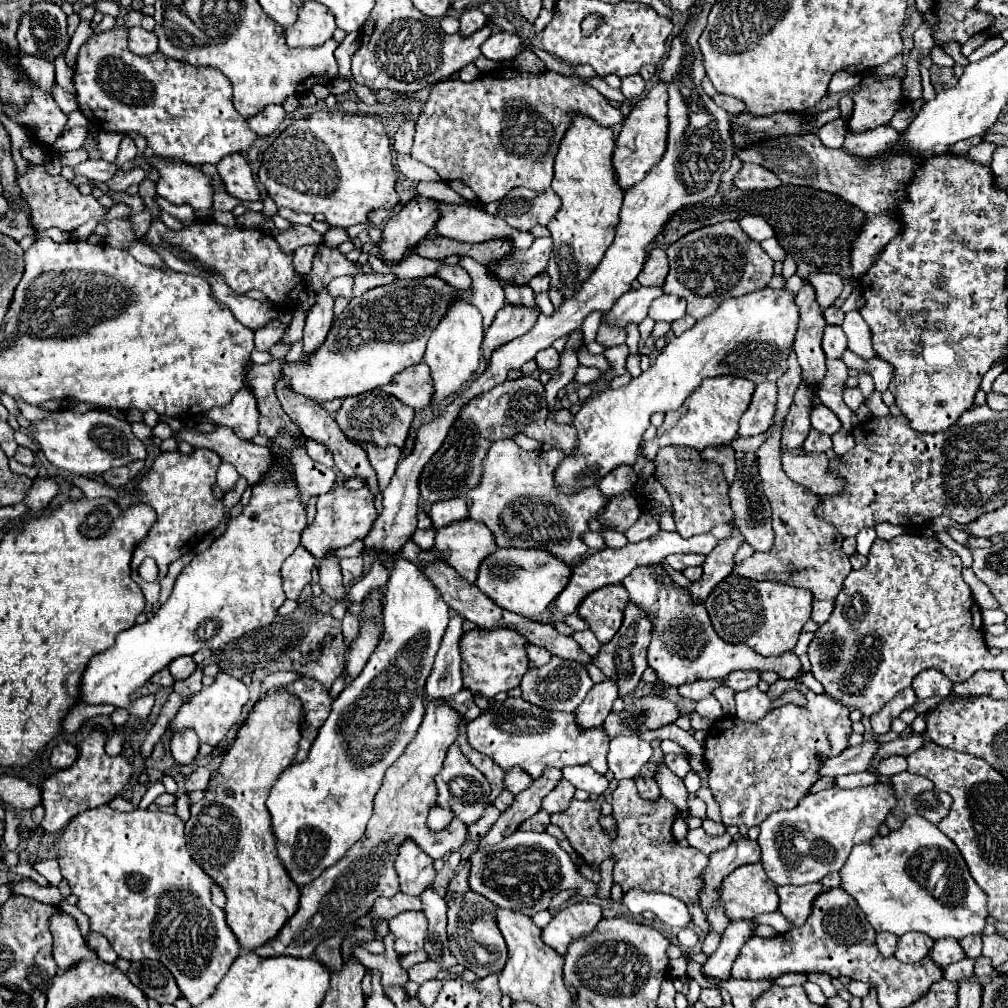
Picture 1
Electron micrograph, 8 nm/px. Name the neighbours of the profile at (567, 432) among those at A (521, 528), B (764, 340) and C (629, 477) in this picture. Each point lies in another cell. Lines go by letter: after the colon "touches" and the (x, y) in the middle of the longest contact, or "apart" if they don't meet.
A: touches (558, 449)
B: touches (576, 440)
C: apart

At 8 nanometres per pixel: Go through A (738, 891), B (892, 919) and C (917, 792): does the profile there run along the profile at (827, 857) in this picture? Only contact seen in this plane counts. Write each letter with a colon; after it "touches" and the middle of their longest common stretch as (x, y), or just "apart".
A: touches (767, 874)
B: touches (854, 846)
C: touches (895, 802)

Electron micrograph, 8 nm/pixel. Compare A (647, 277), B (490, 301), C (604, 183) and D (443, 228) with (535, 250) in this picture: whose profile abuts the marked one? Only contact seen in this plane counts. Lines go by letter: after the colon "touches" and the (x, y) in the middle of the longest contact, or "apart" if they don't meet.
A: apart
B: touches (492, 275)
C: touches (550, 253)
D: touches (525, 248)

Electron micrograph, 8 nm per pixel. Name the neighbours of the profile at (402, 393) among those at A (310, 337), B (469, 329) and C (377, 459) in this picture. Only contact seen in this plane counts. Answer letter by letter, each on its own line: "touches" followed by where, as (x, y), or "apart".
A: apart
B: touches (432, 381)
C: apart

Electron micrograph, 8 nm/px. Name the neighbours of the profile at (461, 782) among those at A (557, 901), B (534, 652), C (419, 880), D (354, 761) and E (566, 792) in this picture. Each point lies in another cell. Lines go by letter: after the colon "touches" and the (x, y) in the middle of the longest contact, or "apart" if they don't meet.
A: apart
B: apart
C: apart
D: apart
E: apart

